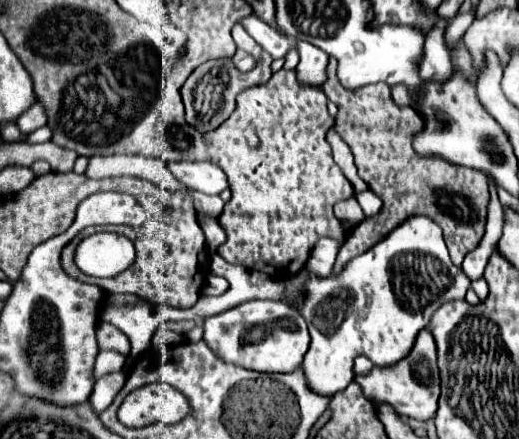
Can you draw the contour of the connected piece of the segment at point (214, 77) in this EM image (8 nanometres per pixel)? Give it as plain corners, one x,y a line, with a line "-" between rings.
240,23
232,29
232,39
238,49
244,49
246,53
250,53
256,59
256,67
250,73
240,73
234,67
232,59
210,59
194,69
194,73
182,85
180,95
182,95
182,103
186,107
186,121
190,125
194,125
198,131
216,129
216,125
220,125
234,111
234,99
242,89
248,89
252,85
260,85
270,79
272,57
244,31
244,27

